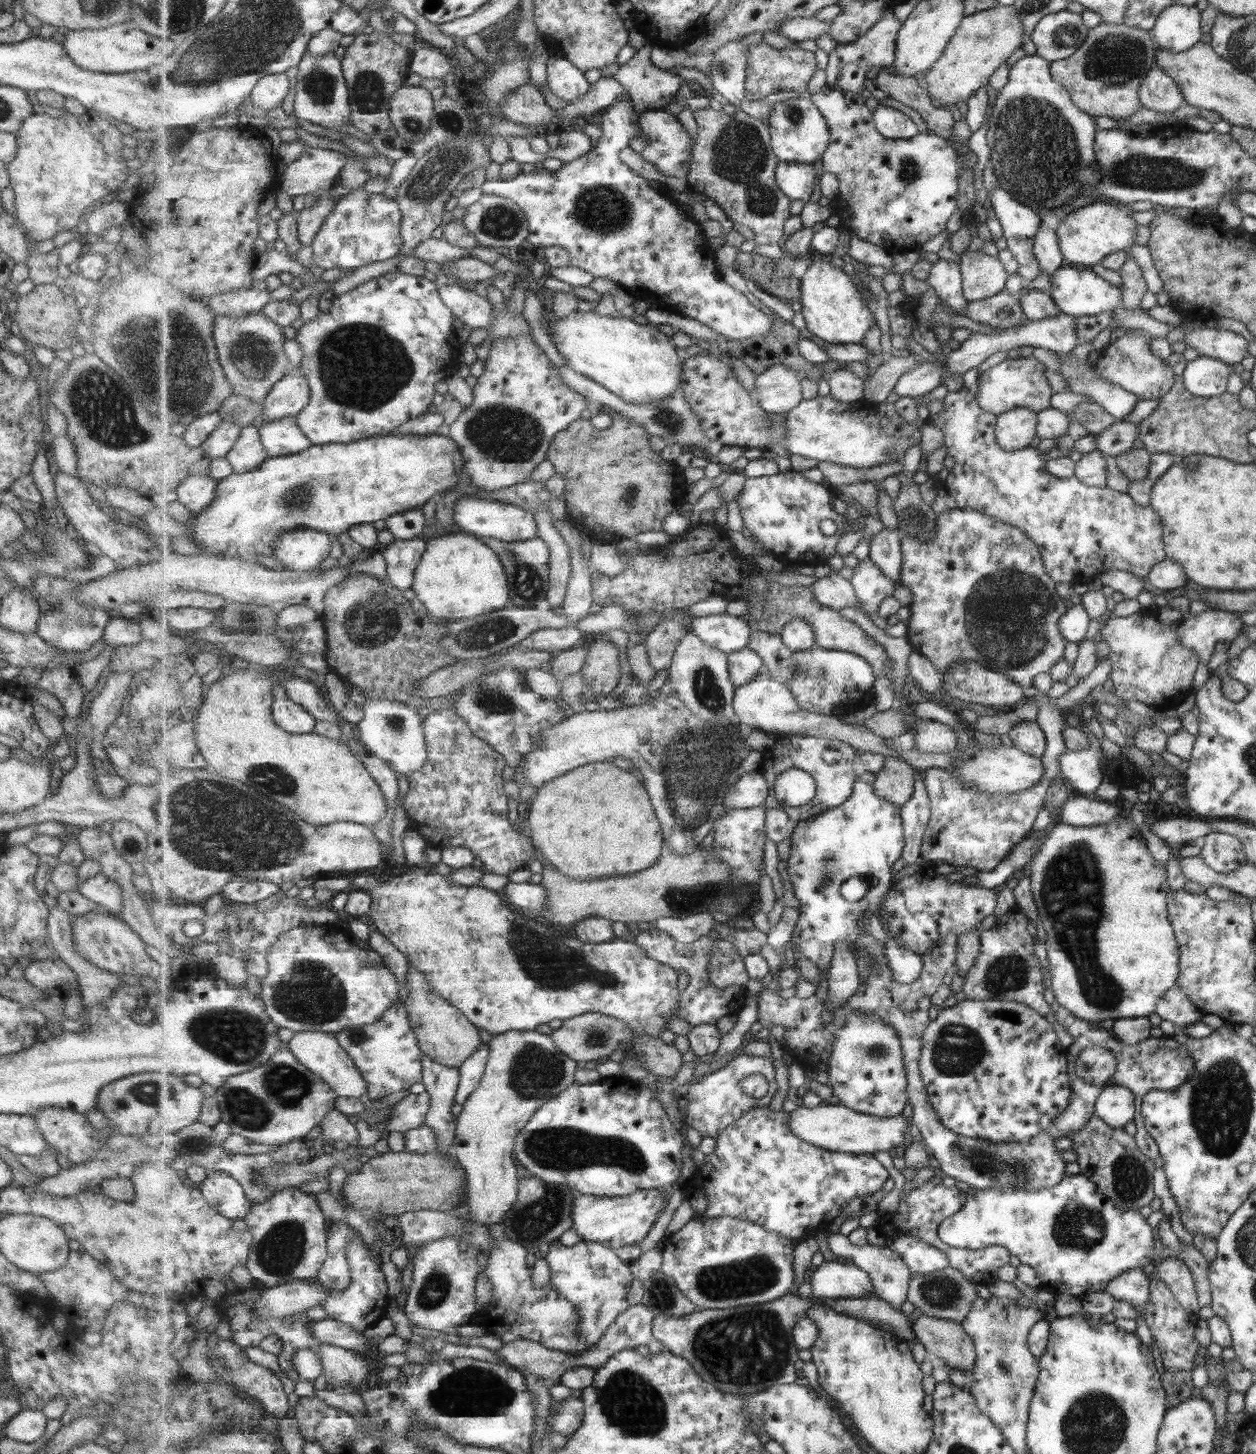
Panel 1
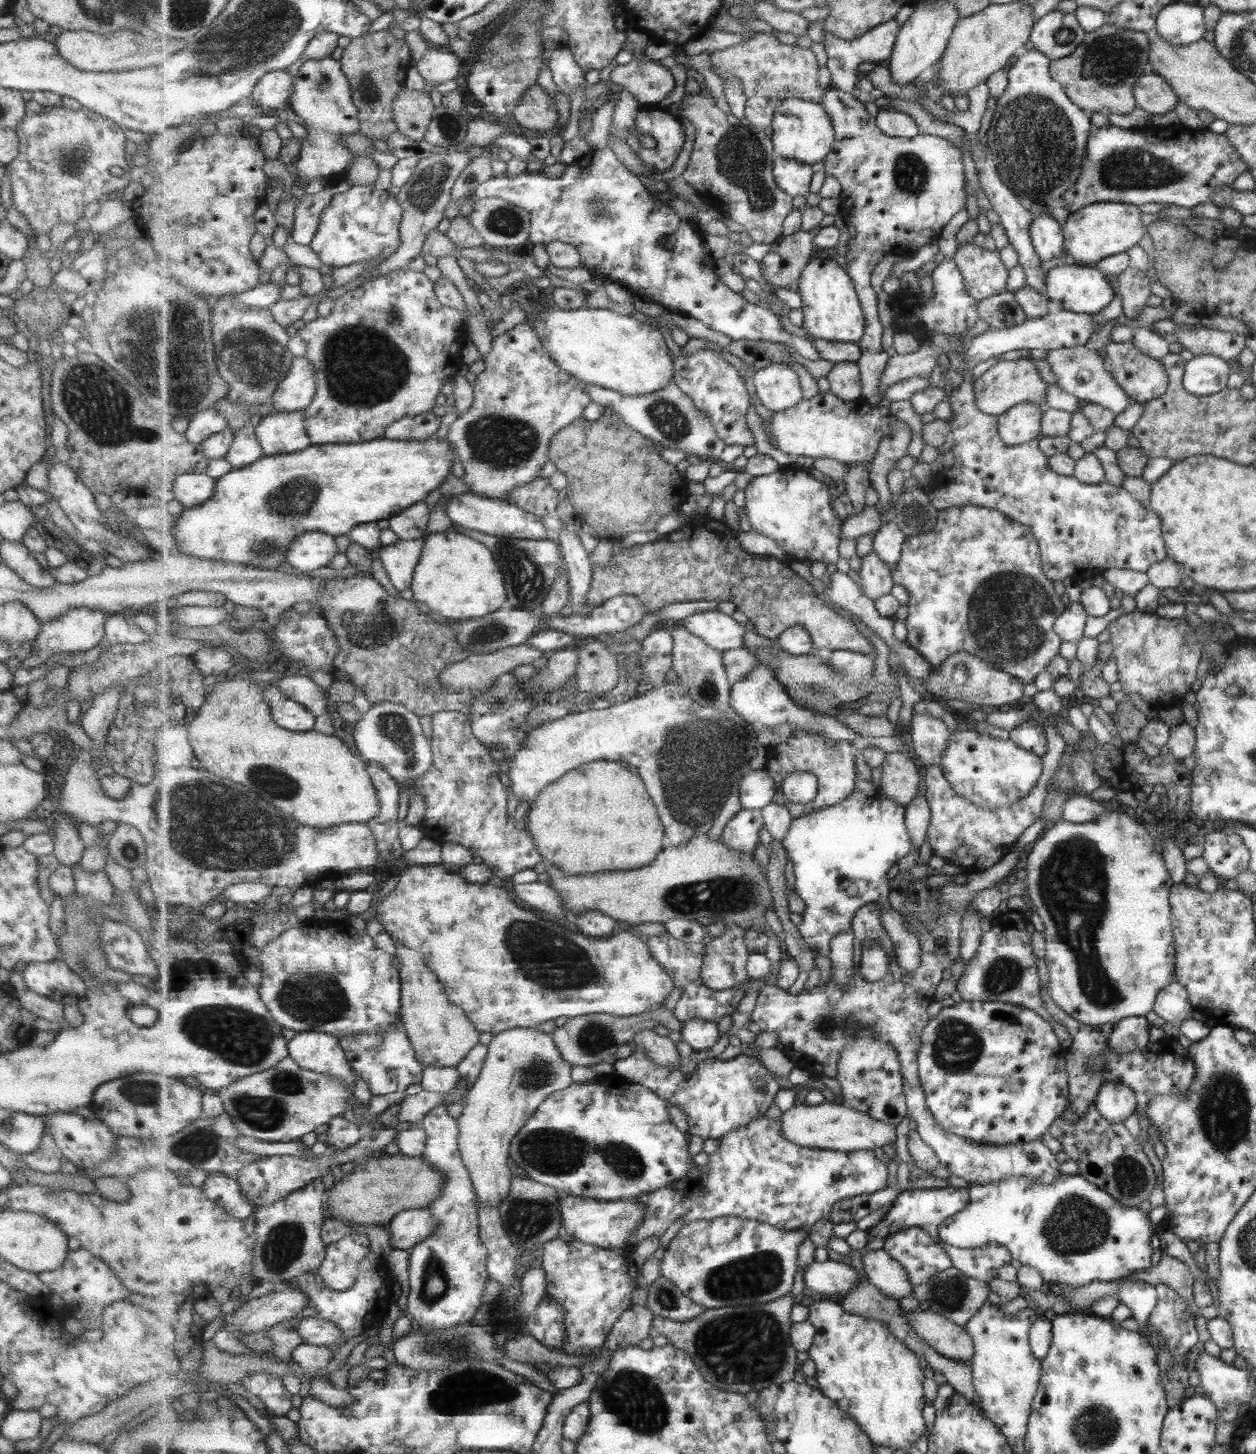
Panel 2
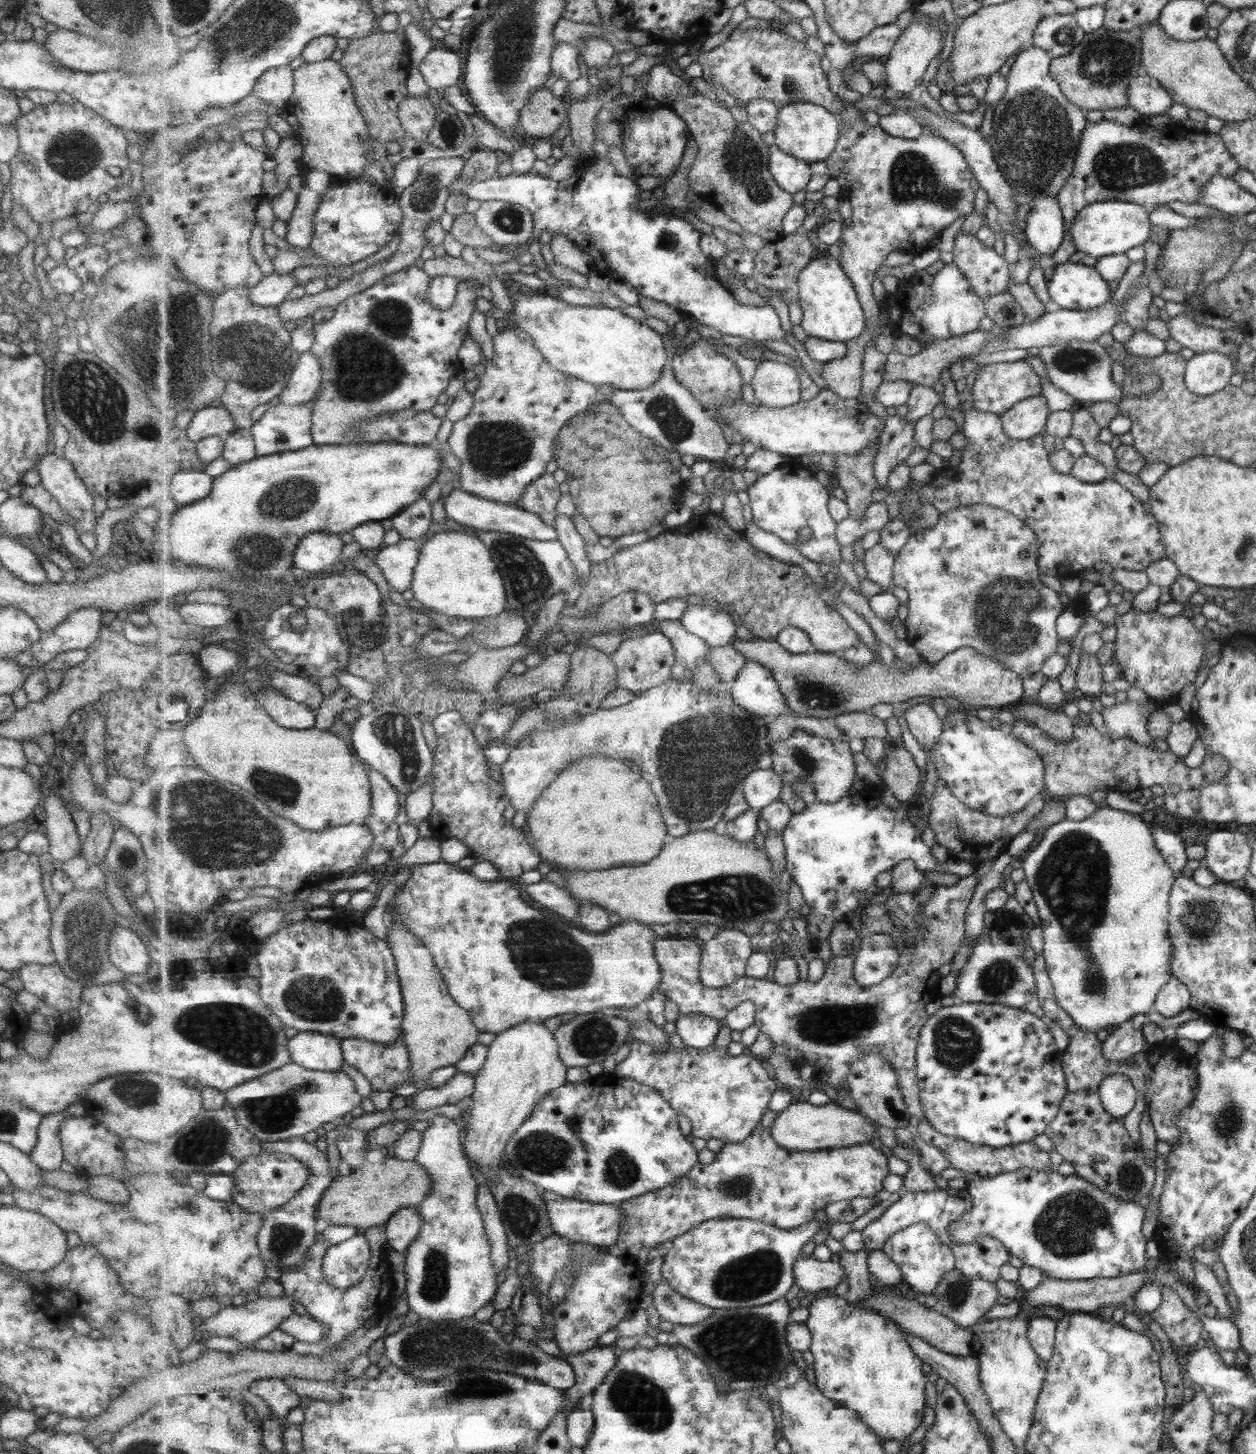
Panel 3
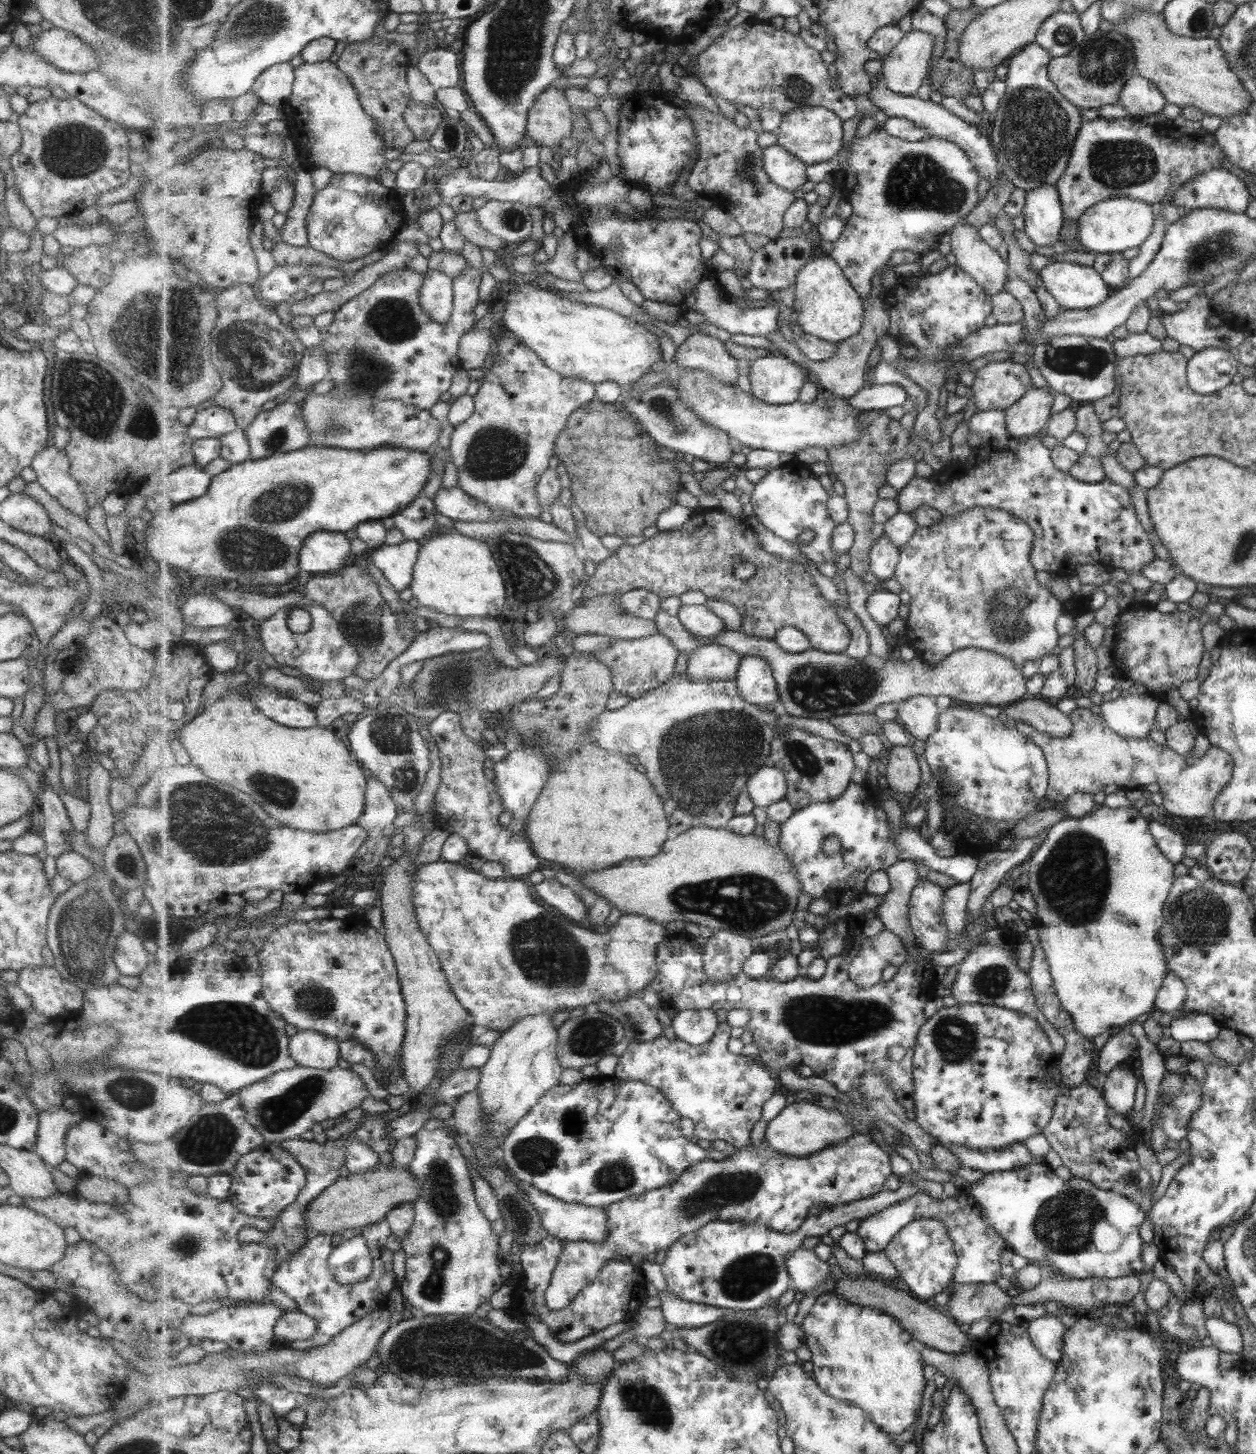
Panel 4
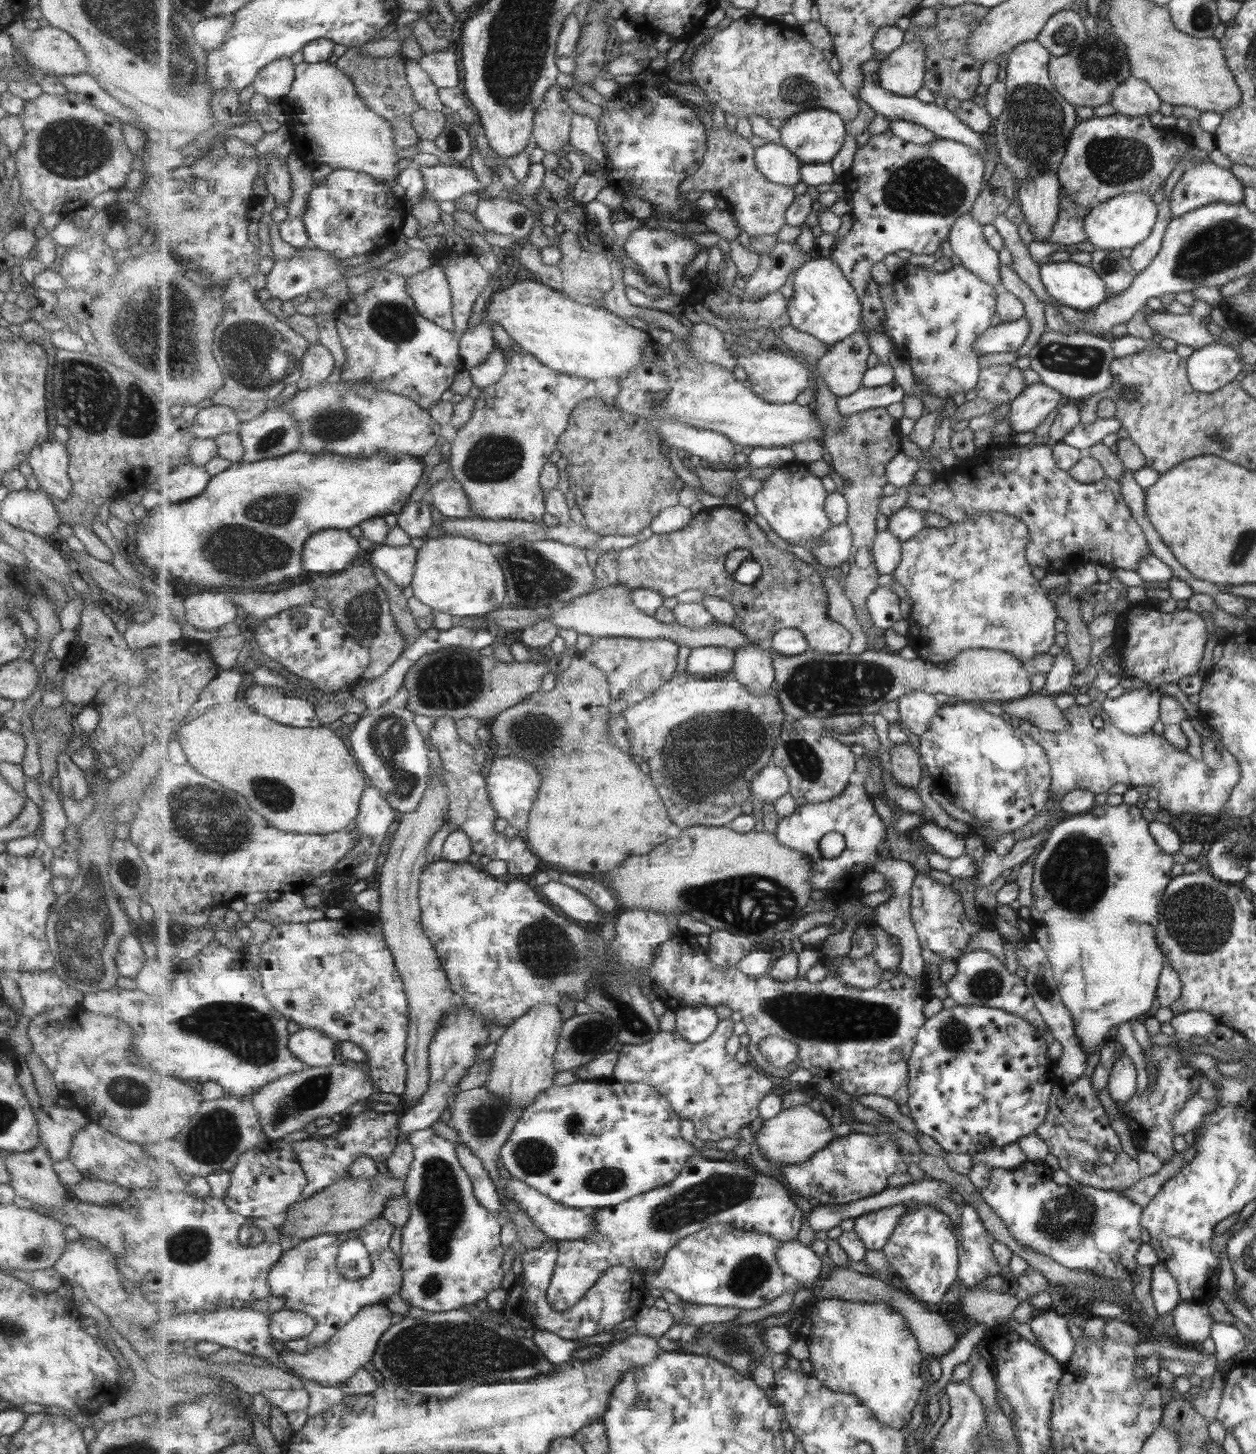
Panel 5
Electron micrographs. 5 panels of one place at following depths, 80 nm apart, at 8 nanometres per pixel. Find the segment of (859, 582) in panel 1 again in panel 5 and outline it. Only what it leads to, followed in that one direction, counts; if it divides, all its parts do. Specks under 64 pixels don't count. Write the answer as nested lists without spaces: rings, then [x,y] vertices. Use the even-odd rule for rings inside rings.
[[[891,529],[879,532],[876,536],[871,559],[882,574],[893,575],[902,563],[902,558],[902,540]]]

